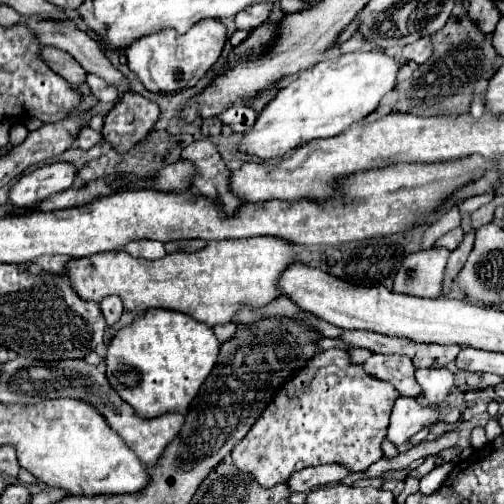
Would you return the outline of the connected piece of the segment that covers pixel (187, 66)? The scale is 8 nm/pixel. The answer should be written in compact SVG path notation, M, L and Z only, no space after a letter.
M201 20L187 34L177 34L175 30L161 30L149 34L127 46L123 52L127 56L129 70L141 80L141 84L155 94L173 94L185 88L193 88L219 60L223 46L227 42L227 28L221 20Z

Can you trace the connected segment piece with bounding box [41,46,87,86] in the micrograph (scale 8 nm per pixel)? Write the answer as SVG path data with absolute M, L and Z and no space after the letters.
M43 46L41 48L41 60L45 64L49 64L49 68L55 74L59 74L61 78L69 80L73 86L83 84L85 78L87 78L87 72L81 68L81 64L75 58L71 58L67 52L59 50L59 48L53 48L53 46L47 46L45 48Z

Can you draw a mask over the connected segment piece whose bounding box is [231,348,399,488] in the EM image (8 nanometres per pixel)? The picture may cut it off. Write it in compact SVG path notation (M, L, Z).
M325 350L309 360L309 364L277 392L277 396L253 424L249 434L233 448L231 458L239 470L249 472L263 488L273 488L279 482L287 482L293 472L319 464L335 462L349 468L349 472L365 472L383 456L381 442L389 426L393 402L397 398L399 394L389 382L367 376L361 364L351 364L347 350Z

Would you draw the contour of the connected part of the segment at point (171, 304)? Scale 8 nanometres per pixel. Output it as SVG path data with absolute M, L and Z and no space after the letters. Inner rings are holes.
M259 236L207 242L207 246L199 252L175 252L161 260L133 258L125 252L105 252L89 258L69 260L65 264L65 276L83 300L101 302L105 296L119 296L123 300L123 316L109 330L109 336L131 324L137 314L143 314L149 308L177 310L193 316L199 322L217 326L227 324L239 308L259 308L281 294L277 290L277 280L281 272L297 260L291 248L293 244L281 238Z

